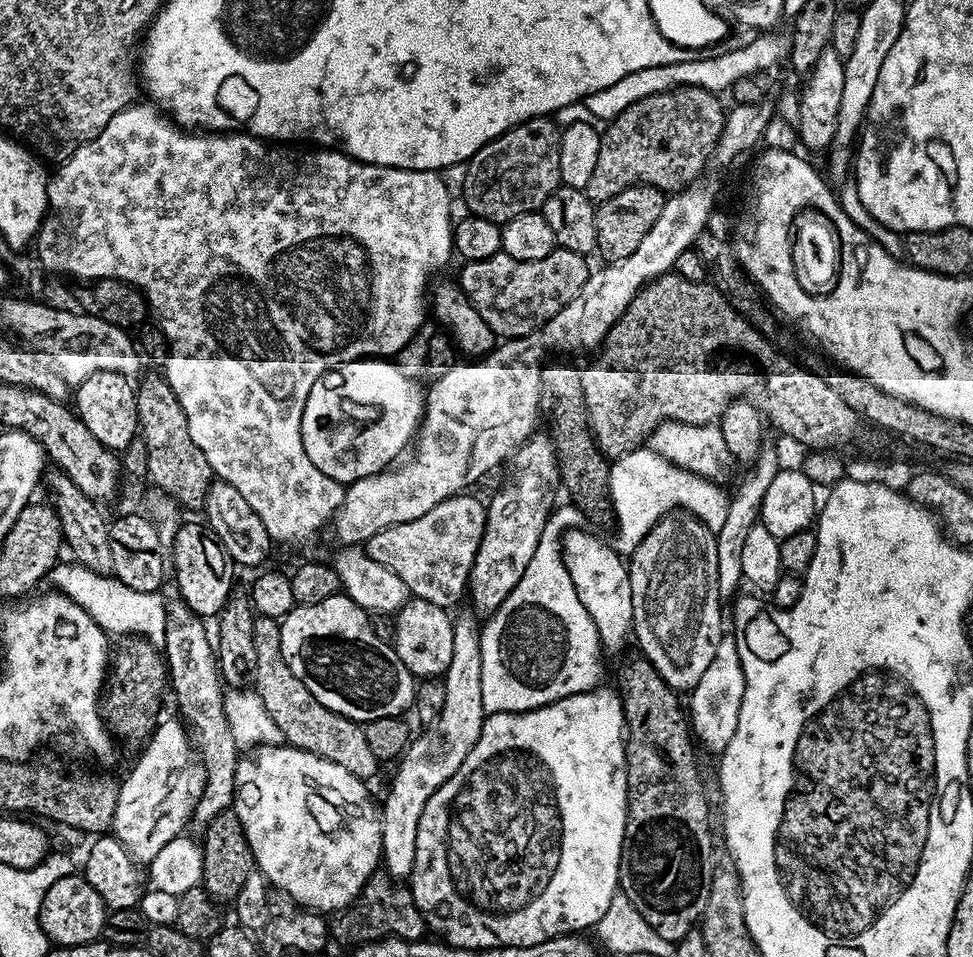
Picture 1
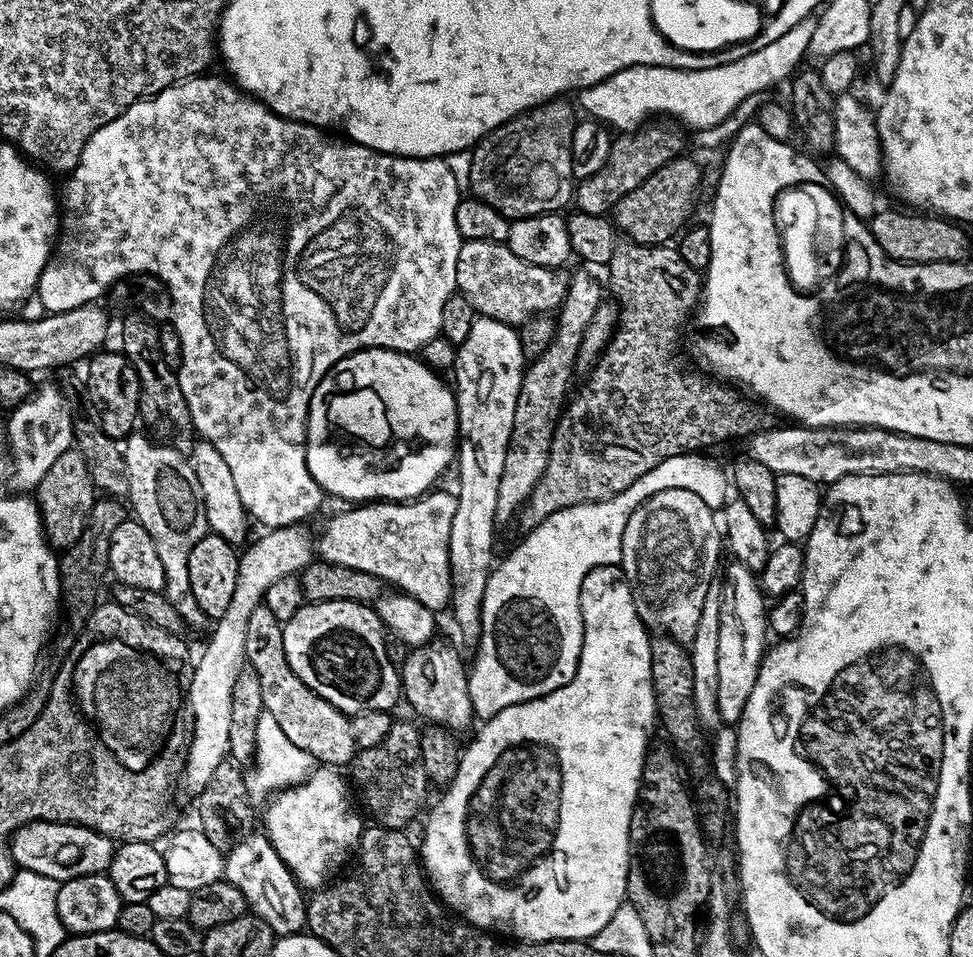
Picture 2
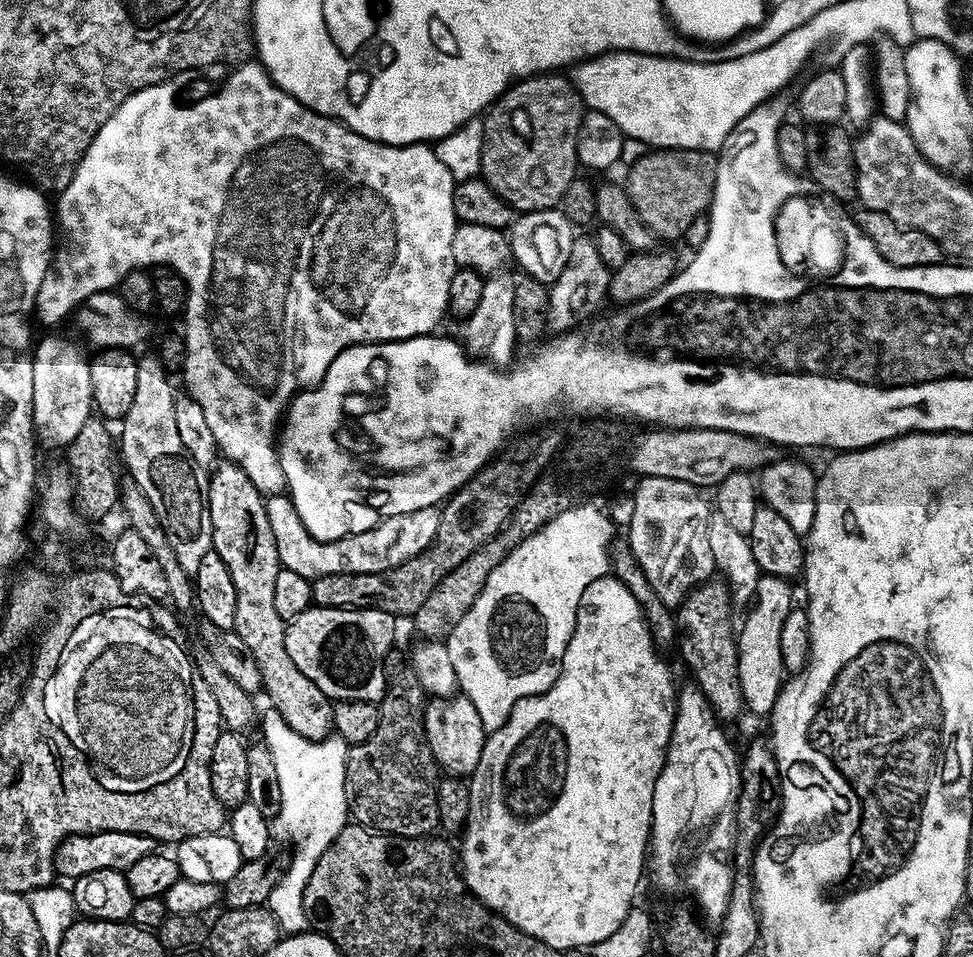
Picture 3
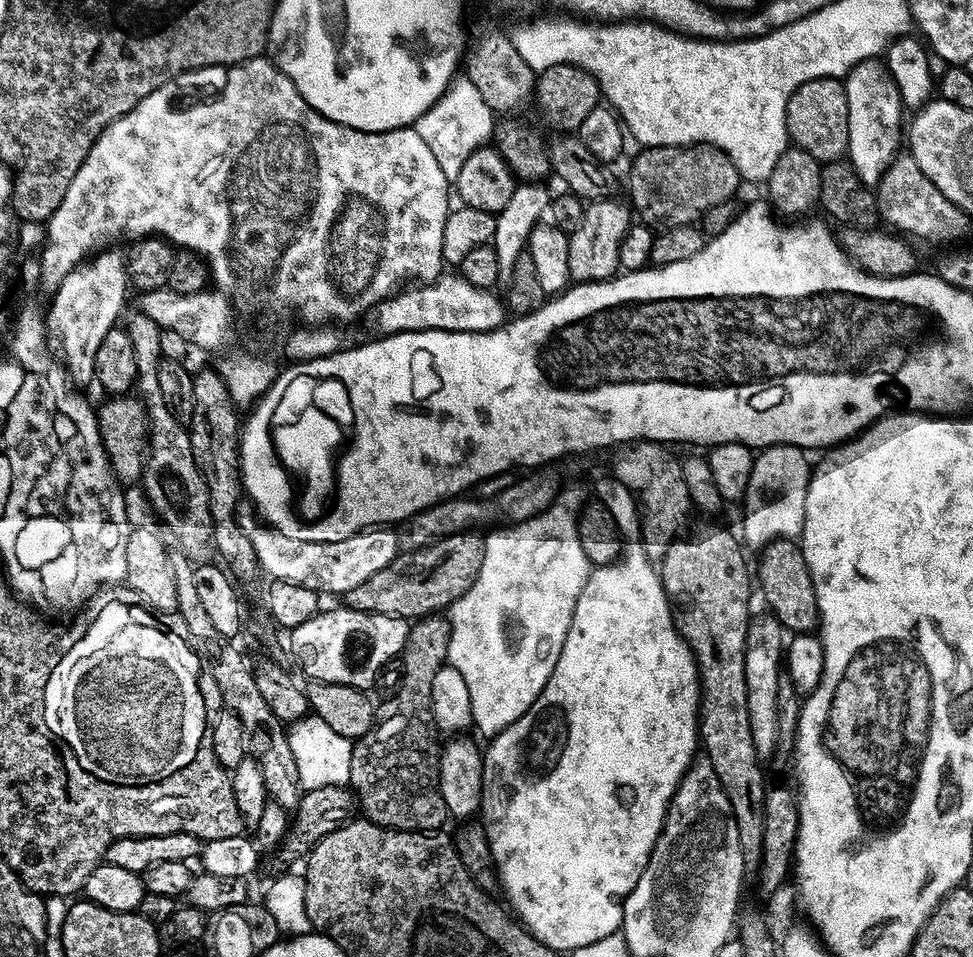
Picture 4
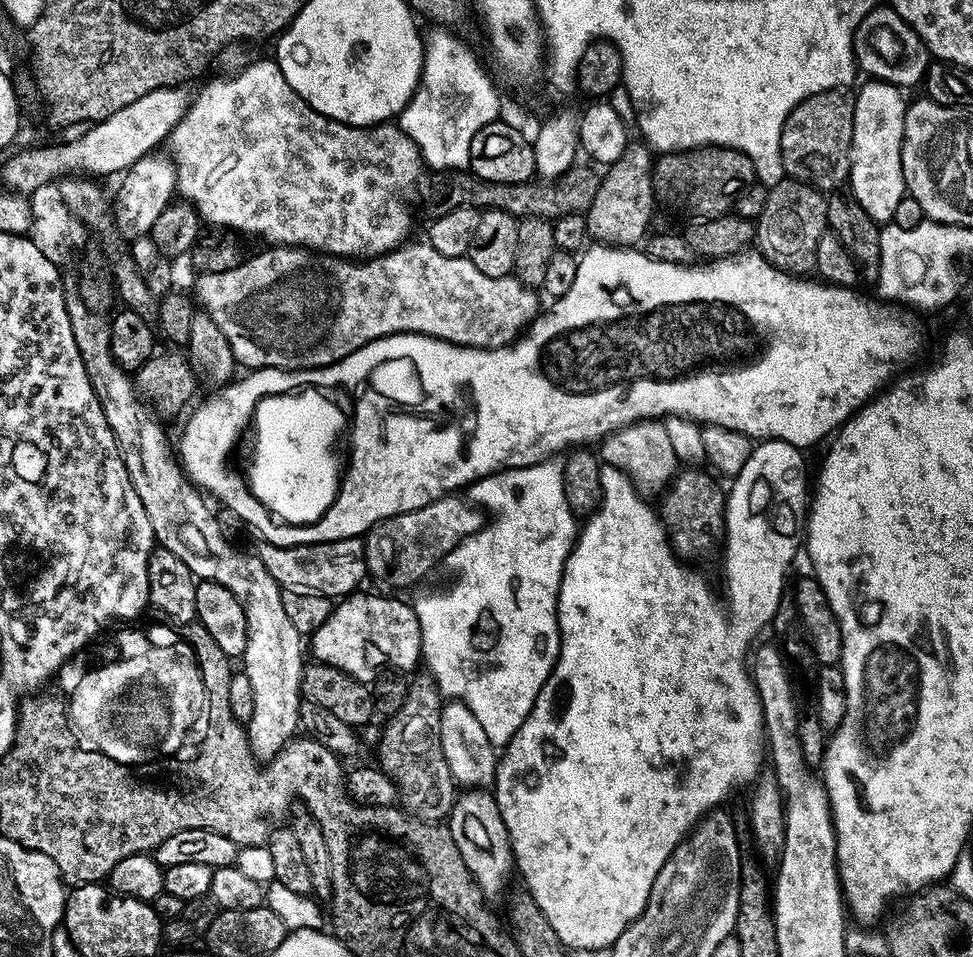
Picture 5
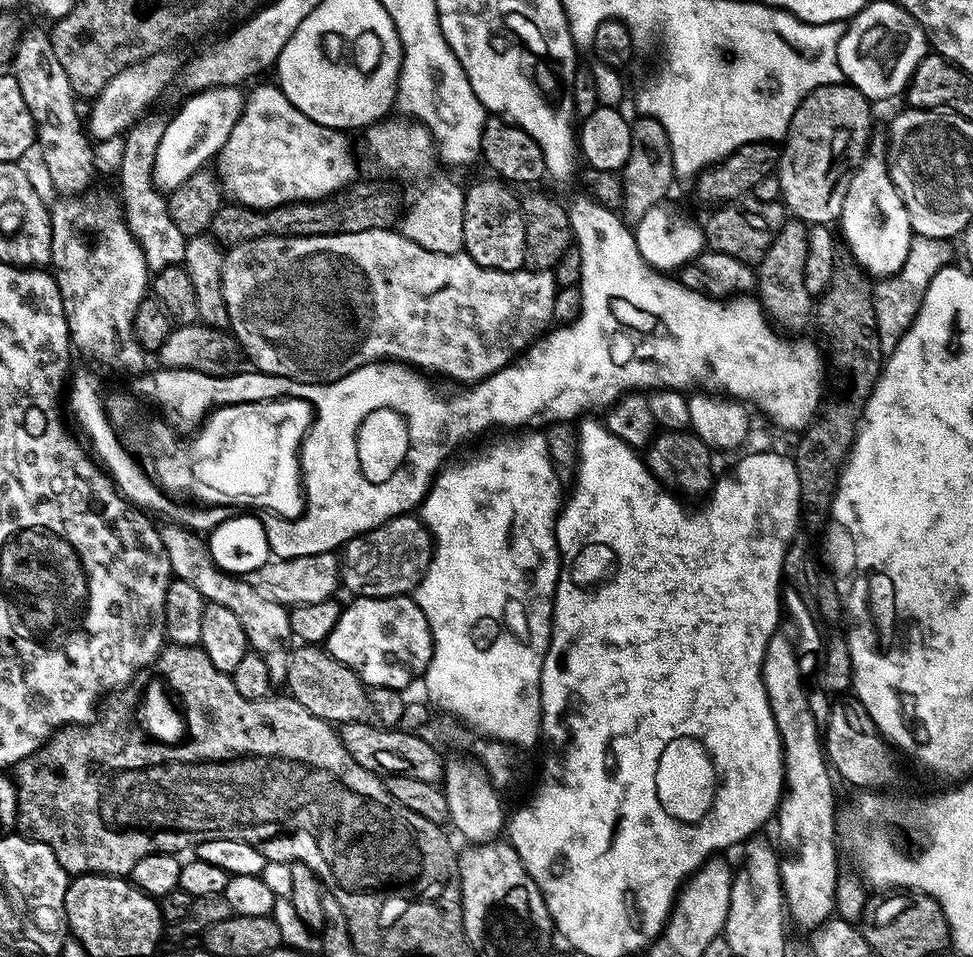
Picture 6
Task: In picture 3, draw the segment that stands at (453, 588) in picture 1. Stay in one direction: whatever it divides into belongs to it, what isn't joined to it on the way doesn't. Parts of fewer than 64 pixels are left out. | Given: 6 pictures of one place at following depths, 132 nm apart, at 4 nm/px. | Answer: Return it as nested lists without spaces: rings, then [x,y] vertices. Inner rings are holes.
[[[287,495],[267,497],[266,507],[281,565],[294,570],[294,574],[302,574],[310,581],[326,574],[388,572],[394,566],[425,552],[430,542],[434,542],[434,534],[438,534],[440,521],[439,507],[423,508],[406,514],[385,516],[379,521],[381,524],[376,524],[365,532],[353,531],[341,540],[316,540],[302,526],[296,507]]]

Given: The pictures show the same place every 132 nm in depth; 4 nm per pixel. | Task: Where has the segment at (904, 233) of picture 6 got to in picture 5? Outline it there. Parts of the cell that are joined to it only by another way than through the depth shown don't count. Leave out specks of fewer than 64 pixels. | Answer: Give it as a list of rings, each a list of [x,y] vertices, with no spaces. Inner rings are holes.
[[[869,79],[868,84],[854,92],[854,130],[850,153],[850,195],[870,214],[870,218],[883,226],[906,200],[902,174],[902,142],[904,119],[908,104],[899,87],[885,80]]]

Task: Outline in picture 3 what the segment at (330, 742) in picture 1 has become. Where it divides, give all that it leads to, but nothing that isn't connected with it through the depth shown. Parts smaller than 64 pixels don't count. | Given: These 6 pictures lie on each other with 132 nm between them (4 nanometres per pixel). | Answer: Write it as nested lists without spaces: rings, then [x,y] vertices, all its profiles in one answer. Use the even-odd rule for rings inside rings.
[[[224,458],[211,469],[208,478],[208,505],[212,523],[212,551],[220,555],[222,562],[226,562],[230,570],[230,578],[234,578],[236,591],[234,630],[238,638],[242,638],[242,642],[250,646],[250,654],[254,654],[254,660],[262,670],[263,691],[268,692],[269,698],[272,699],[271,707],[295,732],[302,734],[302,738],[323,740],[333,731],[333,701],[329,700],[326,694],[322,694],[322,690],[318,690],[318,686],[314,686],[314,682],[310,682],[310,678],[306,678],[306,674],[302,674],[298,666],[294,666],[294,658],[290,658],[289,652],[286,651],[284,633],[286,622],[278,618],[278,610],[274,607],[274,582],[278,579],[278,570],[282,565],[278,558],[278,546],[274,542],[274,534],[270,530],[265,497],[254,486],[254,482],[246,478],[244,470]]]

